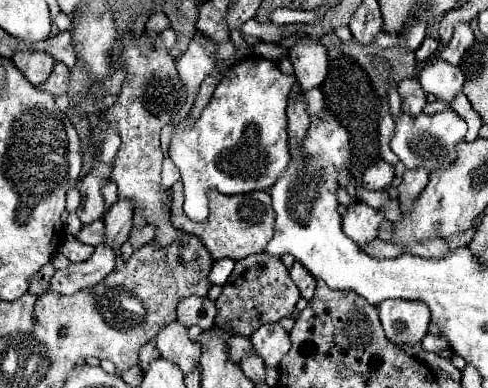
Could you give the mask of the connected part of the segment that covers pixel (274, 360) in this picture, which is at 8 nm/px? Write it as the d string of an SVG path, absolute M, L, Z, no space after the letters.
M263 324L257 332L253 332L251 342L257 354L263 358L265 366L271 366L271 368L277 368L279 360L291 348L289 334L279 324Z

